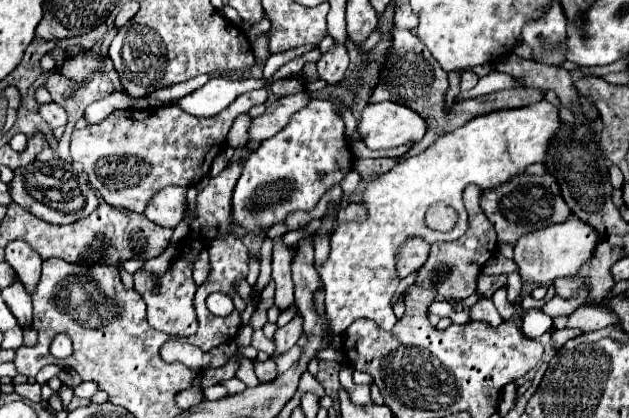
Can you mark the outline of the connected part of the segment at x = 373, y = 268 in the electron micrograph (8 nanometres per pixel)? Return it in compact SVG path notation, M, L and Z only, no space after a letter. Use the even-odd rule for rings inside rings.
M546 100L526 108L492 112L490 116L478 116L464 126L446 132L424 152L404 158L392 170L372 178L360 200L356 200L366 206L366 220L340 224L330 238L328 260L318 268L326 290L330 328L342 334L354 320L372 318L382 330L390 330L396 324L390 298L398 288L394 272L398 244L408 236L422 236L430 244L452 242L464 236L468 230L468 214L464 212L462 202L464 188L476 184L482 190L492 190L522 174L526 166L542 162L548 142L558 128L558 110ZM434 202L446 202L456 210L458 224L454 230L436 232L426 228L424 214Z

